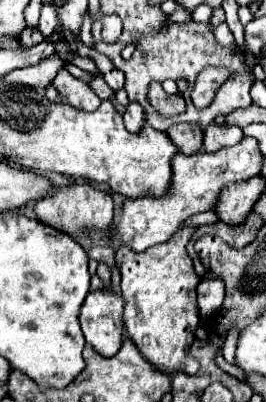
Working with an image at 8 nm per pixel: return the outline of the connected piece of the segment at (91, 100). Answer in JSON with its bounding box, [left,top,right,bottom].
[52,67,102,109]

